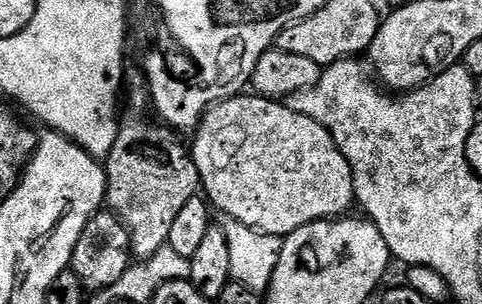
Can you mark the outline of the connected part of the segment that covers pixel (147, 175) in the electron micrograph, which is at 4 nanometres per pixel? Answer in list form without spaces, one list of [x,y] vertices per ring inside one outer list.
[[[123,120],[116,143],[112,143],[112,151],[104,159],[105,204],[126,226],[131,254],[138,259],[150,257],[168,244],[177,213],[200,189],[191,150],[182,146],[183,138],[175,130],[158,125]]]

